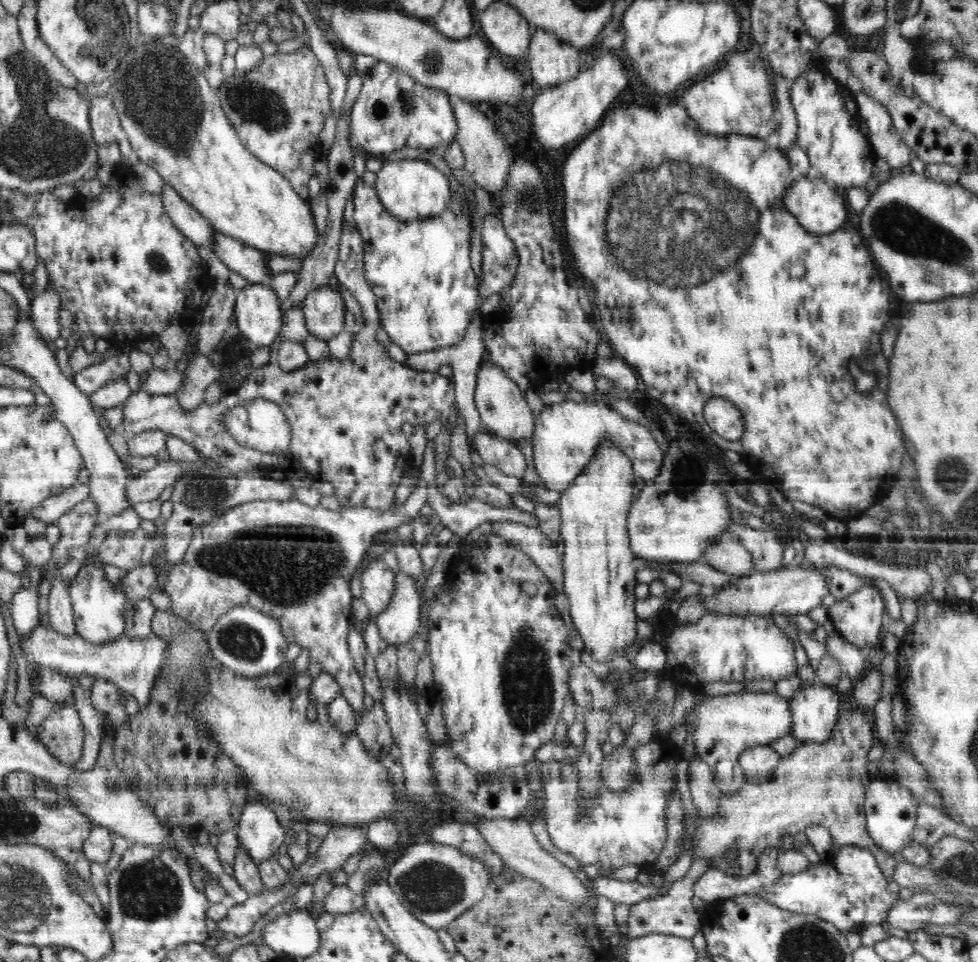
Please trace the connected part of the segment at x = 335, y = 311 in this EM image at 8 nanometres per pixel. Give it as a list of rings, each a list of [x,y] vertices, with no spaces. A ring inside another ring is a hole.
[[[320,285],[308,291],[302,302],[308,332],[327,341],[344,331],[346,303],[341,293],[342,290],[330,285]]]

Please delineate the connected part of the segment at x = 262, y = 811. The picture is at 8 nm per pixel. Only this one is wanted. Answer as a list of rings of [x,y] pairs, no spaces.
[[[255,799],[243,808],[235,831],[239,844],[258,865],[272,857],[284,840],[284,829],[276,814]]]

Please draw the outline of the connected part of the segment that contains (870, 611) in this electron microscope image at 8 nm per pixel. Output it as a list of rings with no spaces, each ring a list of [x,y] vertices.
[[[864,585],[856,592],[849,594],[846,598],[835,600],[828,609],[828,627],[840,633],[846,641],[860,648],[870,648],[874,650],[876,645],[880,645],[880,631],[884,629],[886,619],[886,603],[884,603],[881,591],[871,585]]]

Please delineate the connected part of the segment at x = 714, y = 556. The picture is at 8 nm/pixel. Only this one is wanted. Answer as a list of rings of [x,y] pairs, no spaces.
[[[728,532],[719,536],[715,544],[704,553],[701,562],[738,577],[752,574],[752,568],[754,568],[752,555],[747,552],[738,539],[734,539]]]

